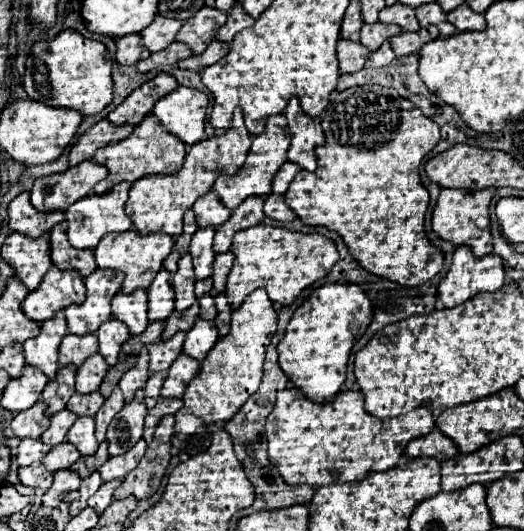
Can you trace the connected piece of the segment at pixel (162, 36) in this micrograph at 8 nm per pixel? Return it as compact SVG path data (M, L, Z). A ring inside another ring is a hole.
M158 16L146 30L142 30L140 36L142 36L144 46L150 52L160 52L160 50L166 50L174 42L174 36L178 34L180 28L182 28L182 22Z

